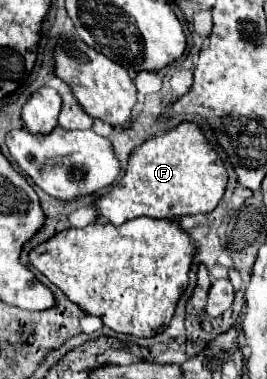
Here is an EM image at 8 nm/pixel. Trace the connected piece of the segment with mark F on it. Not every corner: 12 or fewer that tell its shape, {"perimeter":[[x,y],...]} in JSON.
{"perimeter":[[198,123],[138,145],[96,197],[122,225],[210,213],[226,169]]}

